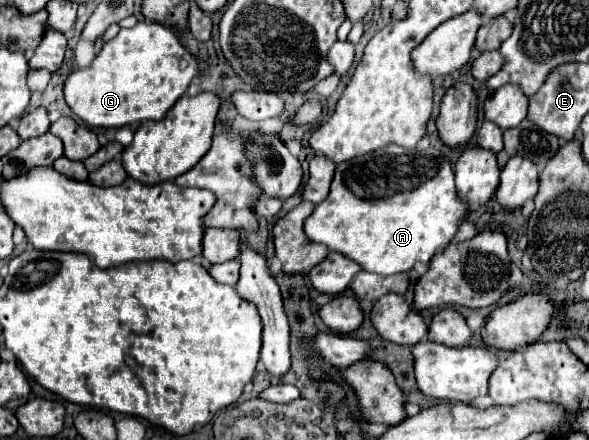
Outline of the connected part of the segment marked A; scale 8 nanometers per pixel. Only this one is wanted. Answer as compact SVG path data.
M387 145L379 151L337 165L331 193L315 207L313 215L305 221L305 233L311 241L323 243L331 251L339 251L345 257L357 261L365 271L395 275L411 271L417 261L429 263L435 253L449 245L467 215L469 207L457 195L453 165L447 155L435 157L423 151L419 153L415 149Z

